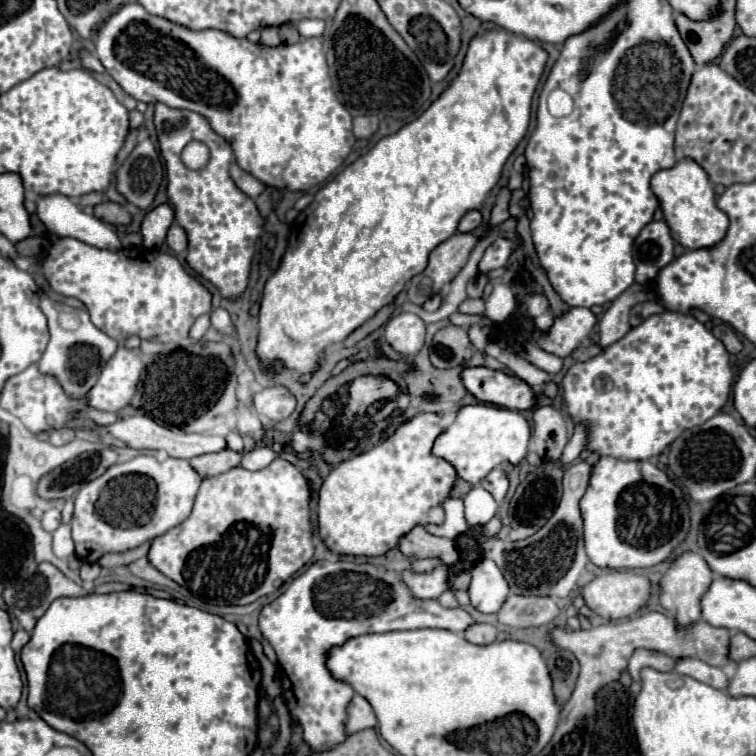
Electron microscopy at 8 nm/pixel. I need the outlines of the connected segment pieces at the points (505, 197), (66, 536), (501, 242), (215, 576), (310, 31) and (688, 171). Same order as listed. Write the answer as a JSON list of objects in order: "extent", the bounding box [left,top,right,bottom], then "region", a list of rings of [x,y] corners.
[{"extent":[491,189,511,225],"region":[[[503,189],[503,191],[499,193],[497,203],[495,203],[493,211],[491,211],[491,225],[497,225],[497,223],[501,223],[501,221],[505,221],[505,219],[509,219],[509,217],[511,217],[511,215],[509,215],[509,211],[507,211],[509,197],[511,197],[511,193],[509,193],[507,189]]]},{"extent":[53,523,75,559],"region":[[[63,523],[57,531],[53,531],[53,553],[61,559],[67,559],[75,553],[73,539],[71,539],[71,525]]]},{"extent":[479,237,513,275],"region":[[[497,237],[483,253],[483,259],[479,261],[479,273],[487,275],[489,271],[495,271],[497,267],[505,267],[509,255],[513,253],[513,241],[505,237]]]},{"extent":[147,457,313,605],"region":[[[277,457],[269,467],[259,471],[233,467],[227,473],[207,477],[199,487],[191,515],[165,535],[155,537],[147,557],[157,571],[205,603],[249,605],[279,589],[313,557],[307,479],[283,457]]]},{"extent":[297,19,325,37],"region":[[[303,19],[297,23],[297,31],[301,37],[321,37],[325,29],[325,21],[321,19]]]},{"extent":[651,159,729,249],"region":[[[681,159],[675,167],[655,173],[651,179],[651,189],[657,195],[665,223],[669,225],[671,235],[679,245],[685,249],[709,249],[723,241],[729,229],[729,217],[717,209],[707,173],[695,161]]]}]

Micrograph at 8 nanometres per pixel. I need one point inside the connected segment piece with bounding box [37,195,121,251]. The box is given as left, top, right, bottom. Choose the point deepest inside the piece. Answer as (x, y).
(61, 216)

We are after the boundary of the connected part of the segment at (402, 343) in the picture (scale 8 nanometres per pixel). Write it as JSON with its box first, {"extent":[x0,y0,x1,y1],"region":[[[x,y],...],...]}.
{"extent":[385,313,425,355],"region":[[[399,313],[387,321],[385,337],[395,351],[415,355],[425,343],[425,323],[413,313]]]}

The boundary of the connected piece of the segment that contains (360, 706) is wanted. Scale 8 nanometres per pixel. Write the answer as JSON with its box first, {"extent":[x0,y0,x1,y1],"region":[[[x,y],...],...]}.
{"extent":[347,695,377,735],"region":[[[355,695],[347,709],[347,733],[351,735],[355,731],[363,731],[369,727],[377,727],[377,717],[373,713],[373,707],[369,705],[369,701],[365,701],[365,697]]]}

